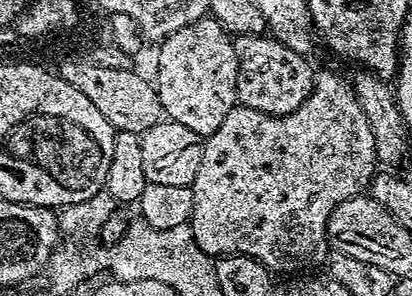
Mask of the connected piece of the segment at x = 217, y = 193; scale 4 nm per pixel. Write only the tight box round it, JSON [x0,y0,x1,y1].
[190,71,377,277]

